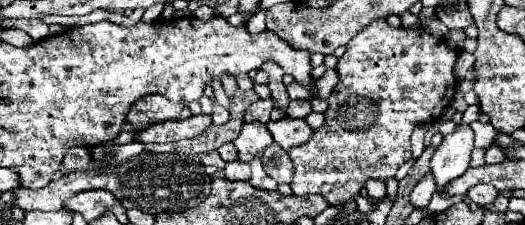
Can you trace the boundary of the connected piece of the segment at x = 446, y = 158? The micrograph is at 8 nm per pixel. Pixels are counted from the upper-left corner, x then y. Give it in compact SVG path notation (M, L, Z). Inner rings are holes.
M456 125L456 131L446 135L442 145L434 151L430 165L436 177L438 193L444 199L450 197L446 187L470 167L468 163L470 163L472 149L474 149L474 133L470 125L464 125L464 127Z

